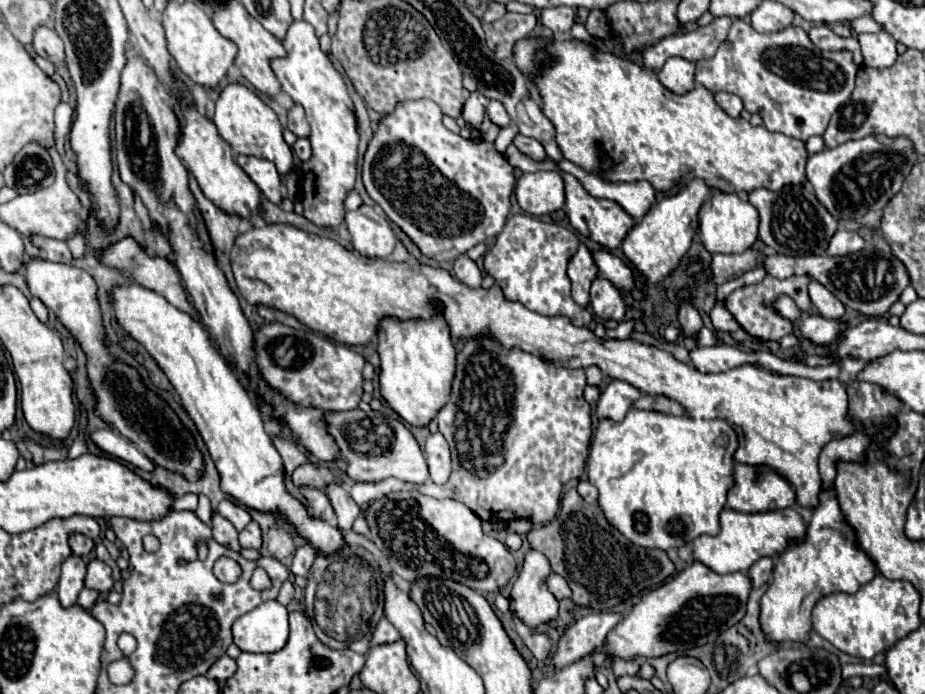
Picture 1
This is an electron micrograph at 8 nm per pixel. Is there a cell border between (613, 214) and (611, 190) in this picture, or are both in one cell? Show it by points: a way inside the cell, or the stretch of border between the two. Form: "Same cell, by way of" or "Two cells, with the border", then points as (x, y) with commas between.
Two cells, with the border (556, 163), (560, 170), (575, 176), (592, 196), (607, 198), (617, 202), (635, 221)

